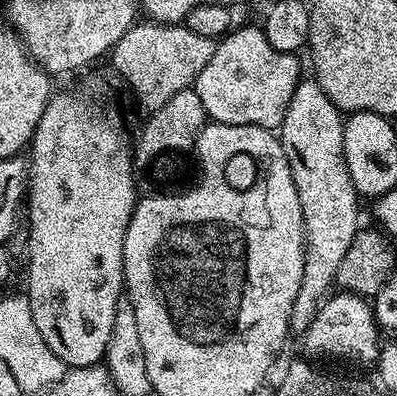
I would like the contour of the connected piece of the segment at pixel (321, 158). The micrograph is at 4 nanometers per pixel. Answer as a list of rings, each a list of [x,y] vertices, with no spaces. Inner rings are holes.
[[[302,80],[299,81],[296,92],[292,92],[288,112],[284,112],[284,120],[280,127],[284,156],[288,160],[288,168],[296,184],[296,196],[300,196],[300,212],[304,212],[304,232],[306,233],[304,280],[300,280],[300,292],[296,292],[296,304],[292,304],[290,316],[291,331],[298,336],[306,333],[324,299],[331,293],[335,285],[336,268],[340,268],[340,260],[344,260],[344,255],[348,252],[360,228],[360,222],[358,222],[360,195],[352,184],[352,176],[348,176],[348,164],[344,160],[343,121],[343,111],[338,110],[336,104],[332,104],[332,100],[328,100],[324,88],[320,88],[320,84],[313,80],[307,80],[307,82]]]

